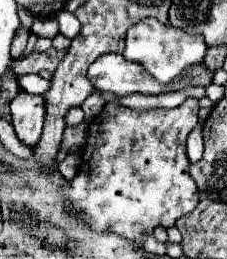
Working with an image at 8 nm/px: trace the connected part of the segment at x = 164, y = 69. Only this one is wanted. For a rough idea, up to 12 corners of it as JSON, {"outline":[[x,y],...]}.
{"outline":[[148,17],[124,57],[170,85],[204,61],[204,35]]}

